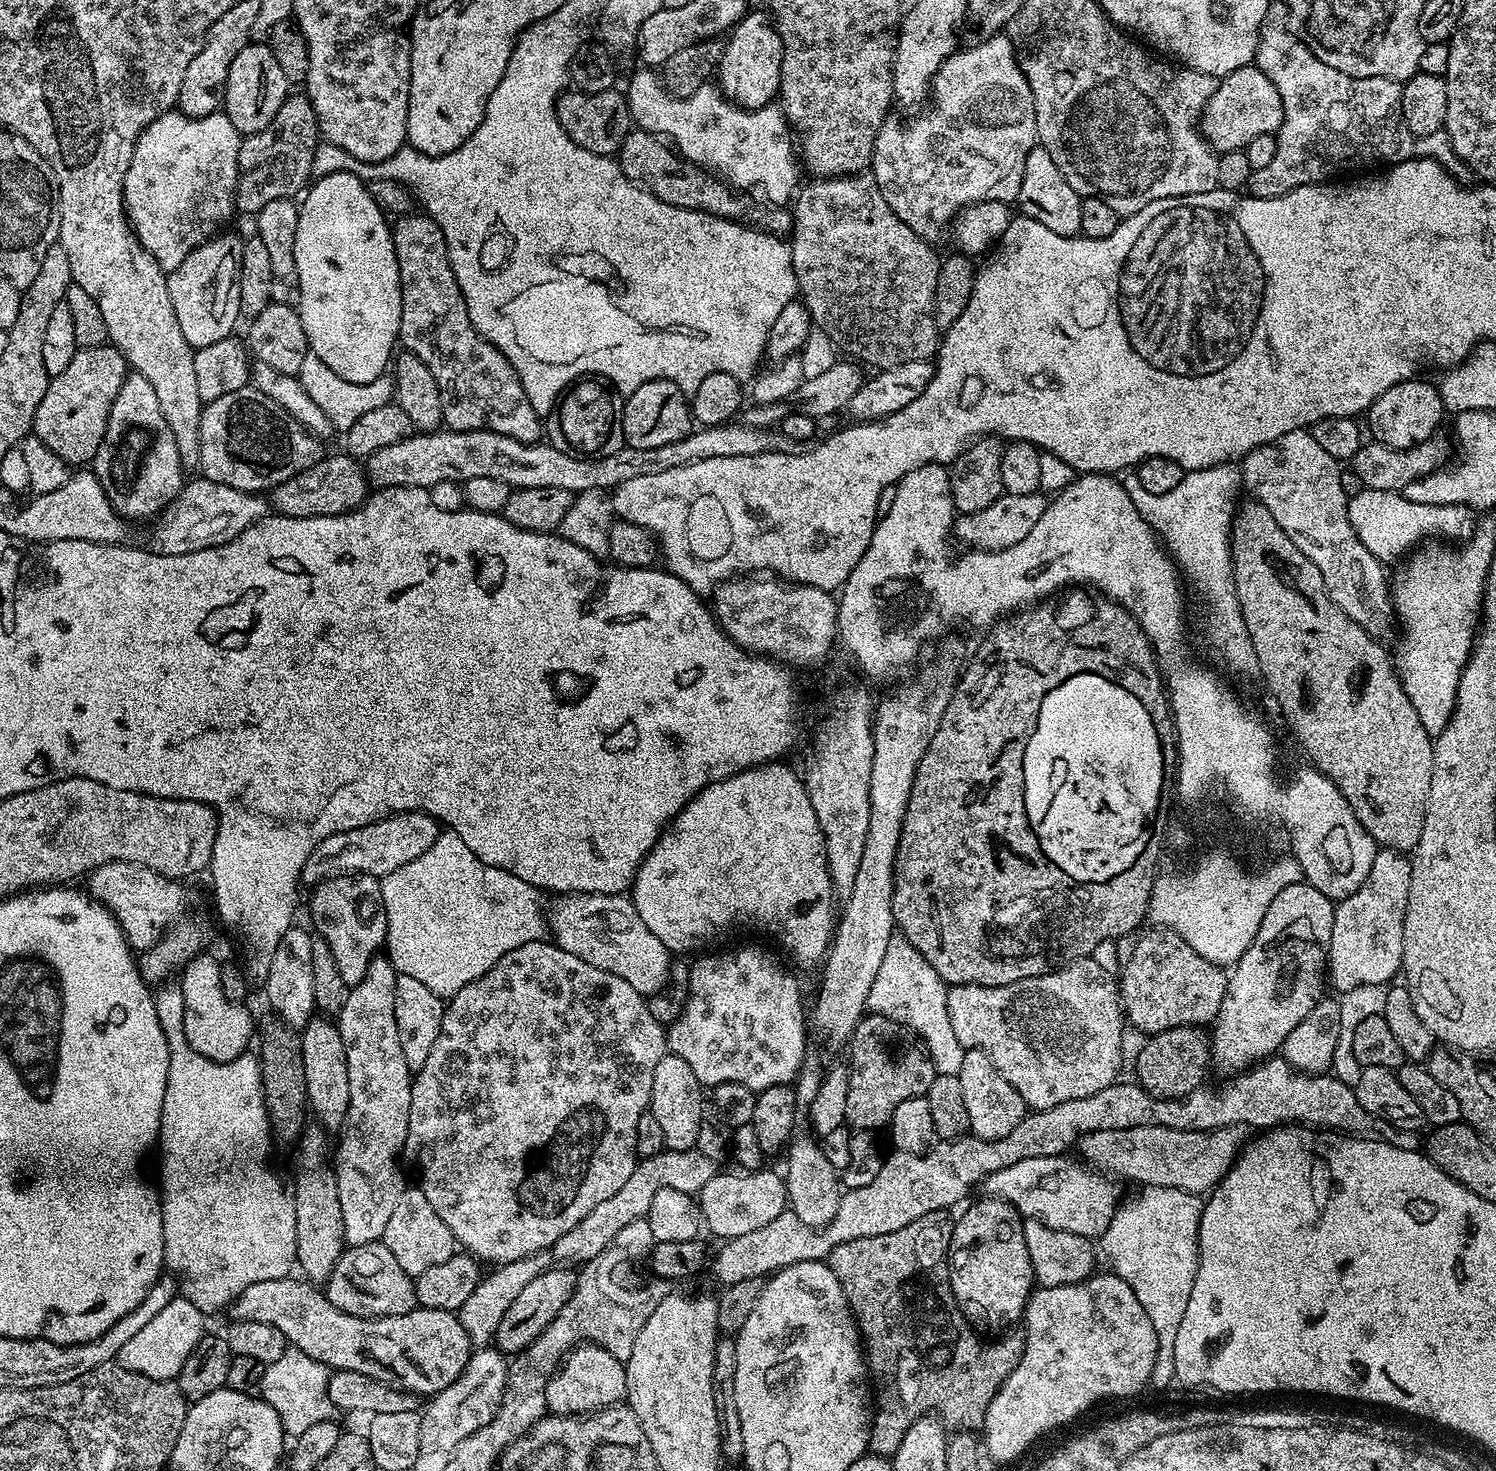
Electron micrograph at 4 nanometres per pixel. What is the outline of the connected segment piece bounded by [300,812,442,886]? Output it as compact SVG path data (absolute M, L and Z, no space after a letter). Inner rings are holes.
M394 812L381 816L372 824L354 830L346 830L326 838L306 858L306 866L300 871L301 881L315 886L326 878L339 878L359 874L364 878L382 878L426 854L440 837L442 825L425 812Z

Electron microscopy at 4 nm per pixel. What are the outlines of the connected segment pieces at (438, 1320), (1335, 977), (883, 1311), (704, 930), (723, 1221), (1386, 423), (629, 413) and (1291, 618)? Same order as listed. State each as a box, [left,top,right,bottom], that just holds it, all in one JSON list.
[[231,1275,474,1398],[1326,848,1412,993],[826,1212,1024,1454],[630,762,838,968],[698,1171,788,1238],[1366,378,1446,449],[619,380,694,450],[1232,498,1433,831]]

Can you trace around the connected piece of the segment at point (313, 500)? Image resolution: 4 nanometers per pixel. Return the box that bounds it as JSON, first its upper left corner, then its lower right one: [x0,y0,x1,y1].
[270,454,370,516]

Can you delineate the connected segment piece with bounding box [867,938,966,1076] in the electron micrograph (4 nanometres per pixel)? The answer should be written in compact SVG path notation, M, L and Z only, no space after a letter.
M894 938L886 946L886 958L882 958L882 966L878 966L878 974L870 986L867 1011L885 1016L905 1029L913 1028L924 1039L926 1055L934 1062L937 1073L959 1076L966 1049L958 1042L954 1026L950 1026L948 988L934 966L914 950L909 940Z

